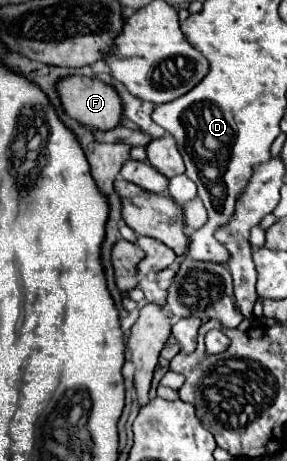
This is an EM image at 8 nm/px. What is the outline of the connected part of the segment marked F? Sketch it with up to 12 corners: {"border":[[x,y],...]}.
{"border":[[73,75],[61,79],[63,109],[85,127],[121,123],[115,87]]}

